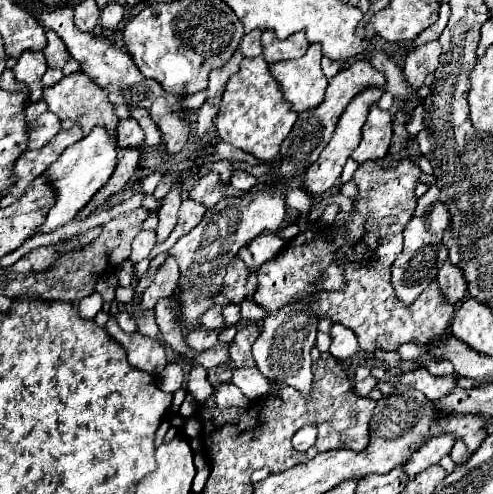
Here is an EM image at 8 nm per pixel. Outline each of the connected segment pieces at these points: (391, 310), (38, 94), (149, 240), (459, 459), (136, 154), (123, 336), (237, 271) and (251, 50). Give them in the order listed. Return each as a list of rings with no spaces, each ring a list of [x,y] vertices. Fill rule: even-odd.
[[[402,159],[396,167],[388,169],[374,161],[362,163],[354,173],[354,181],[360,187],[356,211],[352,215],[340,211],[336,217],[346,219],[346,235],[340,235],[334,227],[320,226],[309,226],[300,232],[272,261],[260,267],[260,289],[256,291],[254,301],[272,313],[292,301],[304,299],[318,317],[328,317],[334,323],[342,323],[352,329],[364,351],[374,351],[376,347],[396,351],[402,343],[428,343],[442,337],[450,325],[456,305],[444,303],[438,283],[432,281],[412,307],[404,307],[404,303],[394,295],[390,283],[390,267],[402,251],[402,231],[416,209],[414,189],[418,175],[418,165],[408,159]],[[334,261],[342,261],[348,287],[344,291],[314,291],[312,281]]]
[[[24,51],[16,63],[16,67],[12,69],[16,79],[24,85],[30,87],[30,101],[40,101],[42,99],[42,77],[44,77],[44,71],[48,69],[46,65],[46,59],[44,55],[38,51]]]
[[[142,231],[142,233],[138,233],[134,243],[132,243],[130,261],[138,263],[138,261],[146,259],[150,255],[150,251],[154,249],[154,245],[156,245],[156,231]]]
[[[456,441],[456,445],[454,445],[454,449],[452,449],[452,459],[456,461],[456,465],[462,465],[464,461],[468,461],[470,459],[470,451],[466,449],[466,445],[464,445],[464,441]]]
[[[118,149],[118,167],[114,175],[108,179],[108,183],[90,199],[90,203],[76,215],[76,219],[88,219],[100,205],[106,203],[108,197],[116,195],[118,191],[124,189],[128,179],[132,177],[136,165],[140,159],[140,149]]]
[[[110,315],[110,321],[106,325],[106,331],[116,339],[128,353],[128,363],[140,371],[146,371],[150,375],[160,375],[160,371],[168,365],[164,345],[158,339],[144,337],[140,333],[124,333],[114,315]]]
[[[236,255],[232,259],[232,263],[228,265],[228,271],[224,275],[224,283],[220,287],[222,295],[232,301],[232,303],[242,303],[248,295],[248,289],[246,289],[246,279],[248,279],[250,271],[248,267],[244,265],[244,261]]]
[[[254,29],[252,33],[248,33],[244,39],[242,39],[239,50],[246,55],[246,57],[258,57],[262,53],[262,29]]]

